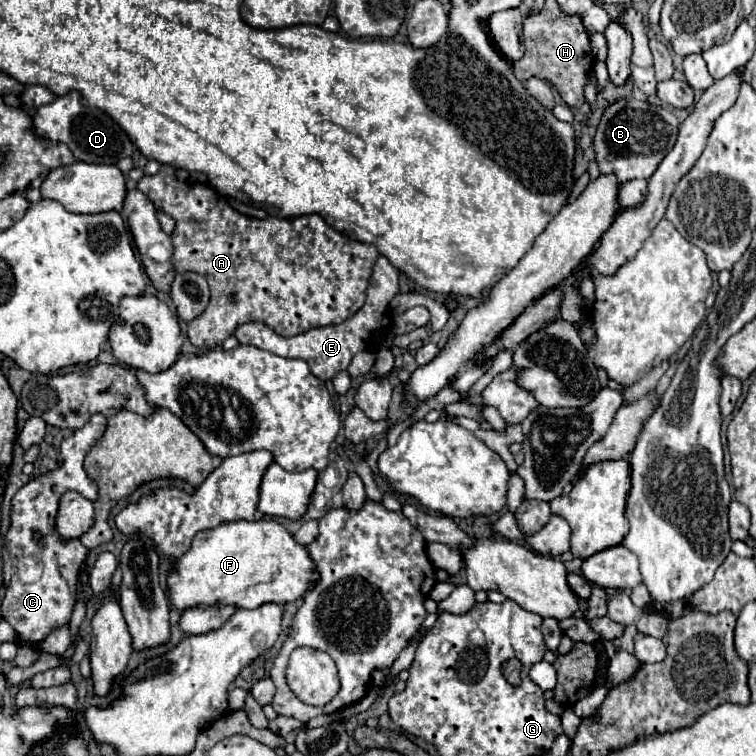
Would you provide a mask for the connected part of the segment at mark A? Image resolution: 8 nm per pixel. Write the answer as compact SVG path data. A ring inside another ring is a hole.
M161 165L157 175L145 175L137 183L137 189L143 191L159 211L167 213L177 223L171 233L175 249L171 263L175 271L195 271L203 275L211 287L211 303L207 311L189 323L187 335L195 347L219 347L223 339L235 333L237 325L249 321L263 321L279 335L295 337L315 327L337 325L363 307L369 277L379 253L373 245L341 235L329 227L321 215L313 213L295 219L253 219L235 211L215 189L201 183L179 181L175 177L175 167L171 165Z

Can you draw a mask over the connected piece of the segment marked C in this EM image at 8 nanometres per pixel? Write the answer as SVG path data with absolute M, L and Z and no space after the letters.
M99 413L93 415L81 429L77 429L73 435L63 439L60 446L60 452L63 454L61 467L57 471L49 473L49 475L39 475L39 477L31 479L13 497L11 527L5 535L4 552L2 553L2 575L6 592L5 599L1 603L1 613L11 623L11 627L17 631L19 645L39 645L57 625L61 627L61 625L69 623L69 619L71 619L71 611L73 611L73 605L75 605L75 593L73 591L75 591L75 585L77 585L81 565L85 563L89 551L79 539L61 541L53 523L55 523L55 515L57 515L57 503L59 503L59 499L65 491L75 489L92 502L98 498L97 483L85 473L83 459L85 459L87 451L97 443L97 439L103 435L105 427L107 427L107 419Z

